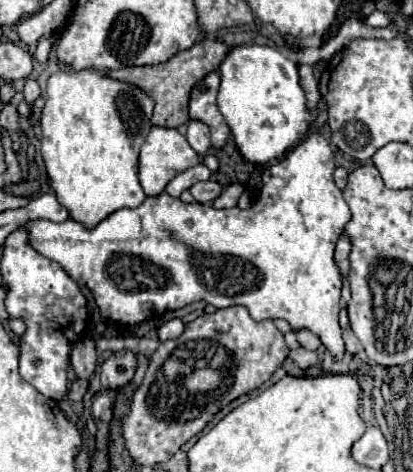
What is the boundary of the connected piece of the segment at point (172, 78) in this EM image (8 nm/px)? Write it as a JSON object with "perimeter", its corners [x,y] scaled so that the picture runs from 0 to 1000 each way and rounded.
{"perimeter":[[[487,83],[477,87],[462,104],[453,108],[433,108],[429,117],[419,117],[419,125],[409,125],[404,133],[385,133],[385,138],[351,138],[351,142],[298,142],[283,150],[264,150],[259,159],[303,176],[322,176],[332,184],[341,184],[356,201],[366,201],[366,210],[375,214],[375,239],[366,261],[370,265],[390,265],[390,269],[433,269],[443,261],[458,256],[458,201],[462,189],[511,150],[530,146],[530,133],[545,125],[545,117],[559,108],[564,100],[550,91],[535,91],[525,83]]]}

